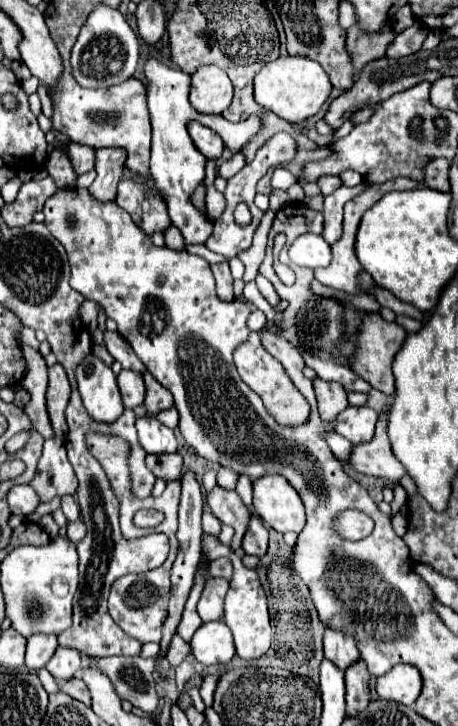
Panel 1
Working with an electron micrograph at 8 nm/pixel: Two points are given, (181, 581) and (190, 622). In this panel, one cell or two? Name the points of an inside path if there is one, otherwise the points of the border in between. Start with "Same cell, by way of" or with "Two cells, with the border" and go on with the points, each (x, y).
Two cells, with the border (177, 634), (186, 601), (194, 586), (196, 573), (200, 570)

